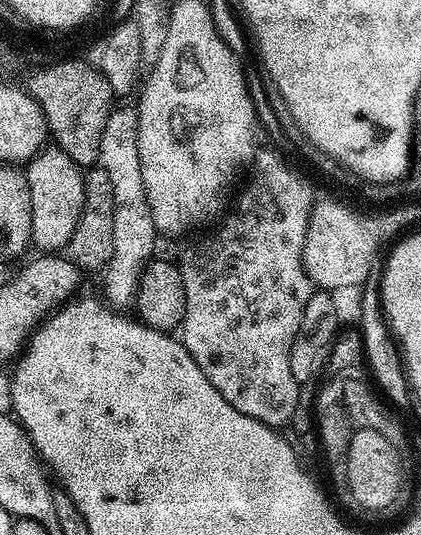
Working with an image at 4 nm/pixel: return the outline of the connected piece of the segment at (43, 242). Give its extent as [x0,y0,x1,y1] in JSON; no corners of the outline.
[24,144,86,252]

